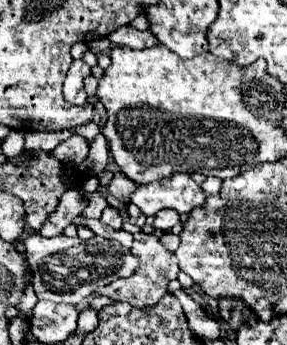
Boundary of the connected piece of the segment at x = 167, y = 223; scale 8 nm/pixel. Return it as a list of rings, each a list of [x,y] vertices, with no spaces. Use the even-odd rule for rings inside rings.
[[[162,209],[156,213],[156,219],[154,219],[154,227],[160,229],[160,231],[168,231],[172,229],[176,223],[180,223],[180,217],[176,211],[172,209]]]

